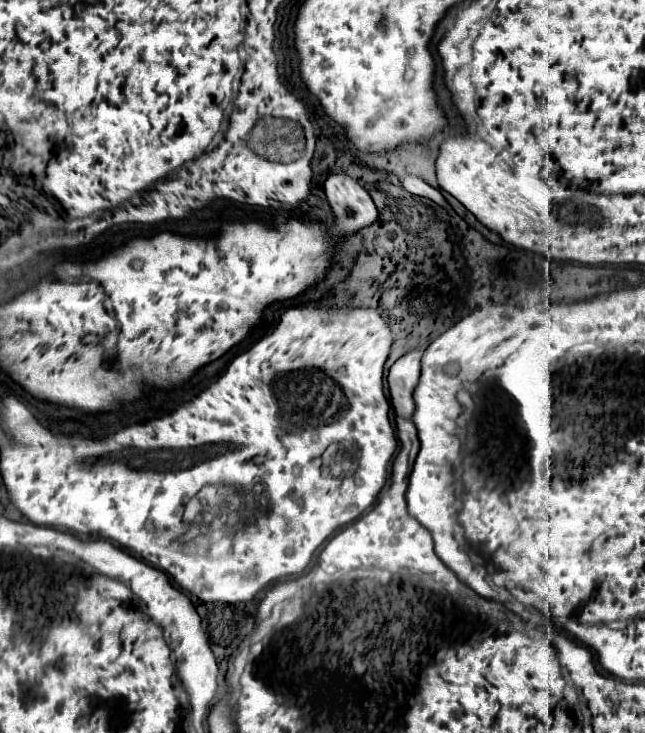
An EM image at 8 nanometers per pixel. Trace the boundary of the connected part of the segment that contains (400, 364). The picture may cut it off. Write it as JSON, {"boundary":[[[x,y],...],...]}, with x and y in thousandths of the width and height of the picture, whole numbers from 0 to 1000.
{"boundary":[[[639,477],[639,480],[626,483],[605,502],[605,510],[602,510],[608,554],[611,554],[611,562],[623,570],[639,570],[639,565],[642,565],[639,535],[651,516],[651,491],[654,491],[654,480]]]}

